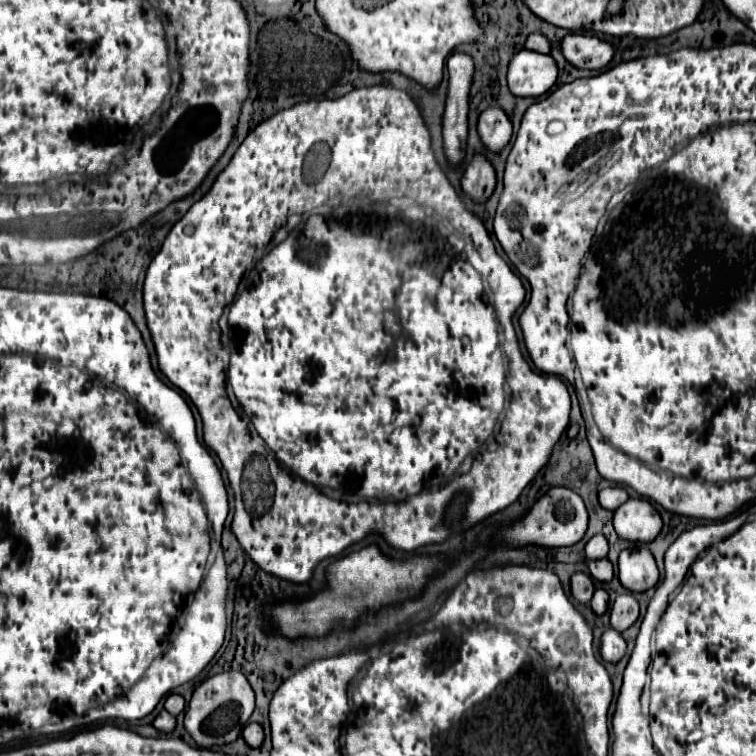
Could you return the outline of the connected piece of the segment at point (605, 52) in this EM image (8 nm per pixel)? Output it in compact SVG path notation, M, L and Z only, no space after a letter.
M566 35L562 39L564 57L580 69L602 69L610 63L614 47L598 37L588 35Z

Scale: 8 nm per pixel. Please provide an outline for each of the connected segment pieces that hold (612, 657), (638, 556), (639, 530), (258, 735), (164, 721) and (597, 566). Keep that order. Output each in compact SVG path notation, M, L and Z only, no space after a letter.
M614 629L604 631L602 635L602 645L600 645L600 655L604 661L610 663L618 663L626 653L626 641L622 639L622 635Z
M646 547L624 549L618 559L620 583L632 591L642 593L658 583L658 567L652 553Z
M629 498L614 511L614 529L626 541L650 543L658 537L662 519L649 500Z
M248 723L248 725L244 727L244 731L242 731L242 737L244 737L246 745L252 747L252 749L260 747L262 741L264 741L264 733L262 733L262 727L260 727L258 723Z
M162 711L162 713L154 719L152 725L154 725L158 731L162 731L162 733L170 733L170 731L174 731L174 727L176 727L176 717L170 715L168 711Z
M596 559L596 561L588 561L588 567L590 567L590 573L594 579L606 583L614 577L614 569L612 569L612 563L608 559Z

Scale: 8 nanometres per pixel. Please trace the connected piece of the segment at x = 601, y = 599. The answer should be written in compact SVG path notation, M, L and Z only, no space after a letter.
M596 589L594 597L592 597L592 601L590 601L590 607L592 607L592 611L594 611L598 617L602 617L602 615L606 613L606 609L608 609L608 593L606 593L604 589Z

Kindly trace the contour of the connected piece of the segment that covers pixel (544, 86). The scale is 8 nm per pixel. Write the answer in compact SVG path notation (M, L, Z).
M522 49L508 67L508 87L516 97L540 97L556 83L556 77L556 61L528 49Z

